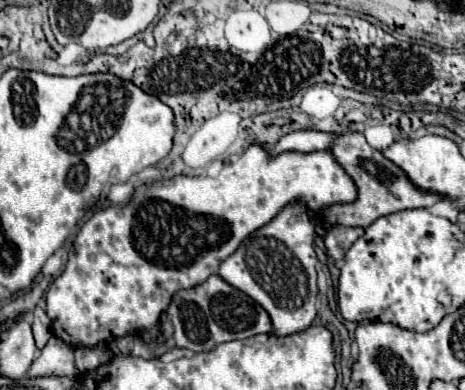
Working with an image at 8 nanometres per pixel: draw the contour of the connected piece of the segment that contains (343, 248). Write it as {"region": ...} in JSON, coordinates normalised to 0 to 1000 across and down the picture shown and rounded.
{"region":[[[720,577],[703,592],[699,603],[699,633],[703,649],[729,669],[742,659],[742,649],[751,644],[751,633],[781,603],[781,587],[763,587],[763,582],[738,582],[738,577]]]}

